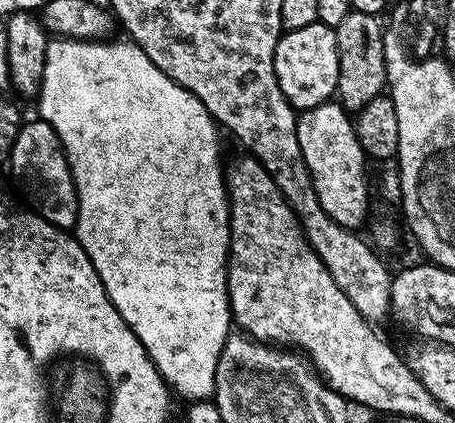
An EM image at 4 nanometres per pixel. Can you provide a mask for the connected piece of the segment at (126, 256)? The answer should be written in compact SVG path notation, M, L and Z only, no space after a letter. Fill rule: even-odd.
M52 39L46 47L45 73L42 75L38 101L39 116L54 127L68 157L72 169L72 178L76 184L76 202L80 209L76 213L74 236L86 251L90 263L102 279L106 295L114 303L118 315L138 335L142 347L150 355L165 381L177 394L190 398L193 402L203 402L216 392L216 368L222 355L222 347L230 335L230 326L224 321L228 304L228 251L230 248L230 210L226 188L226 169L220 166L220 133L216 121L206 111L206 107L194 94L186 91L174 79L170 79L140 46L131 40L112 41L97 39L94 41L74 41L71 39Z

